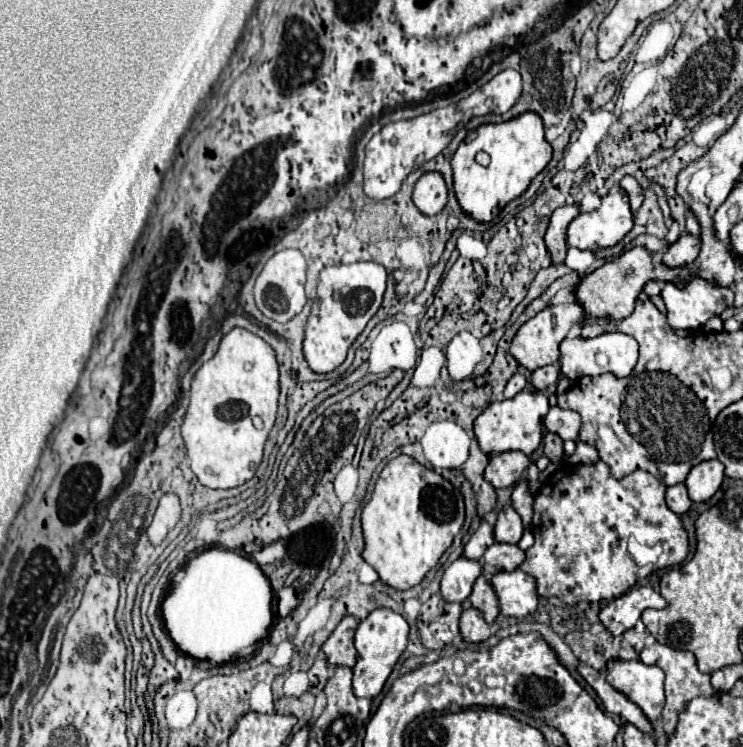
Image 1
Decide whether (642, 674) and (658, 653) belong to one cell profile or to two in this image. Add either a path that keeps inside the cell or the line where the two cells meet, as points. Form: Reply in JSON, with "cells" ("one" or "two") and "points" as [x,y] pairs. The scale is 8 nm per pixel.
{"cells":"two","points":[[640,659],[643,664],[659,666],[665,673],[664,693],[666,702],[663,708],[662,720]]}

